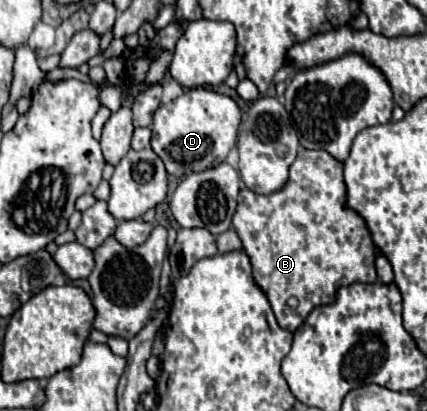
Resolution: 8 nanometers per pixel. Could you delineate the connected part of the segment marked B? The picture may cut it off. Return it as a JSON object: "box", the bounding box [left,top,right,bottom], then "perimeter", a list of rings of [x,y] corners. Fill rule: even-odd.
{"box":[233,148,377,332],"perimeter":[[[301,148],[289,168],[289,180],[281,190],[263,196],[243,188],[237,202],[233,228],[251,260],[251,276],[269,298],[281,328],[295,332],[315,306],[333,302],[341,286],[377,282],[371,236],[363,220],[343,206],[343,162],[325,150]],[[289,296],[299,300],[299,306],[293,310],[285,304]]]}

